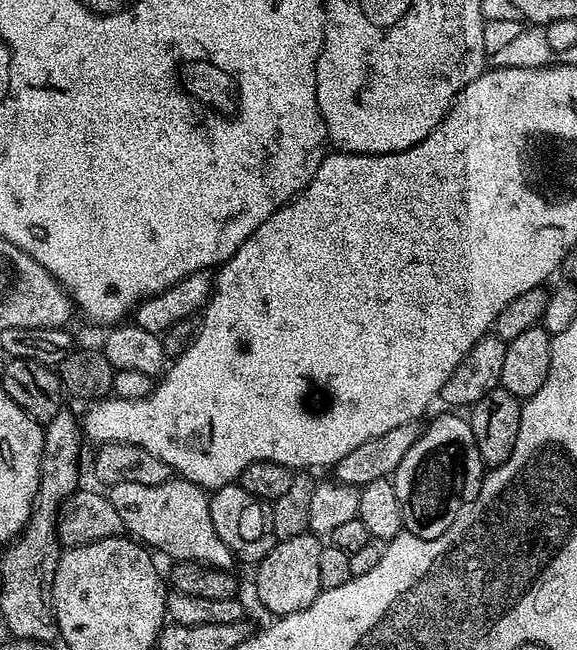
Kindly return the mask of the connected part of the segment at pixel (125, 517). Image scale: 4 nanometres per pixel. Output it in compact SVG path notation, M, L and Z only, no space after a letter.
M173 478L158 486L142 486L138 482L111 485L110 499L125 529L139 543L173 556L173 561L192 560L210 568L231 569L234 564L232 551L218 538L214 521L210 518L209 493L199 484L183 478Z

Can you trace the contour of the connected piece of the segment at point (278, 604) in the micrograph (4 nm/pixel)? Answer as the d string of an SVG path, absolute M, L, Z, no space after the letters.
M303 532L301 536L277 540L270 554L255 565L256 596L260 604L273 617L289 616L298 610L306 610L315 602L322 591L318 578L318 561L324 544L321 537L313 536L311 532Z

